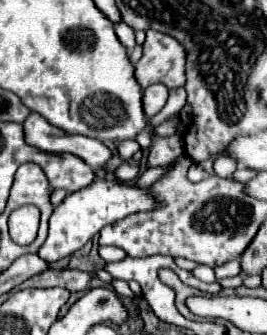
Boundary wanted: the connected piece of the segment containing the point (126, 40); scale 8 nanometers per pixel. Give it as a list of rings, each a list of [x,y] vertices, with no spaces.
[[[125,21],[115,23],[115,33],[117,33],[119,41],[121,41],[129,51],[135,47],[135,31],[133,31]]]

